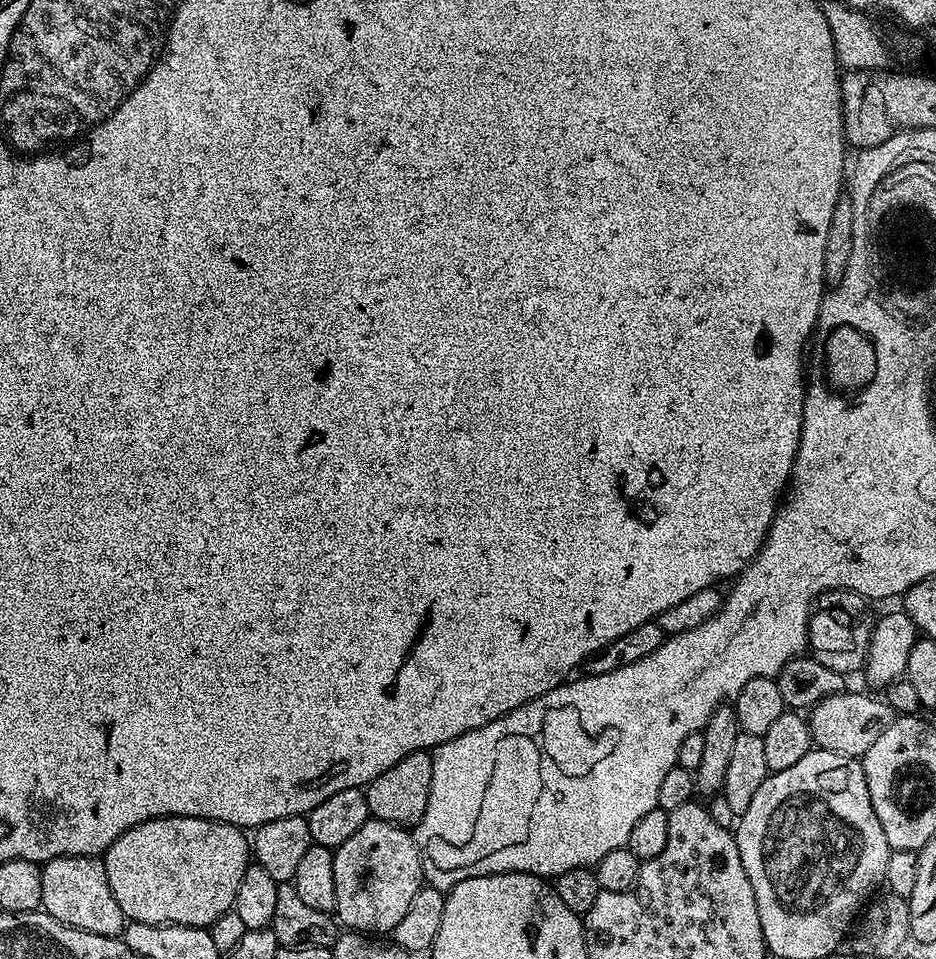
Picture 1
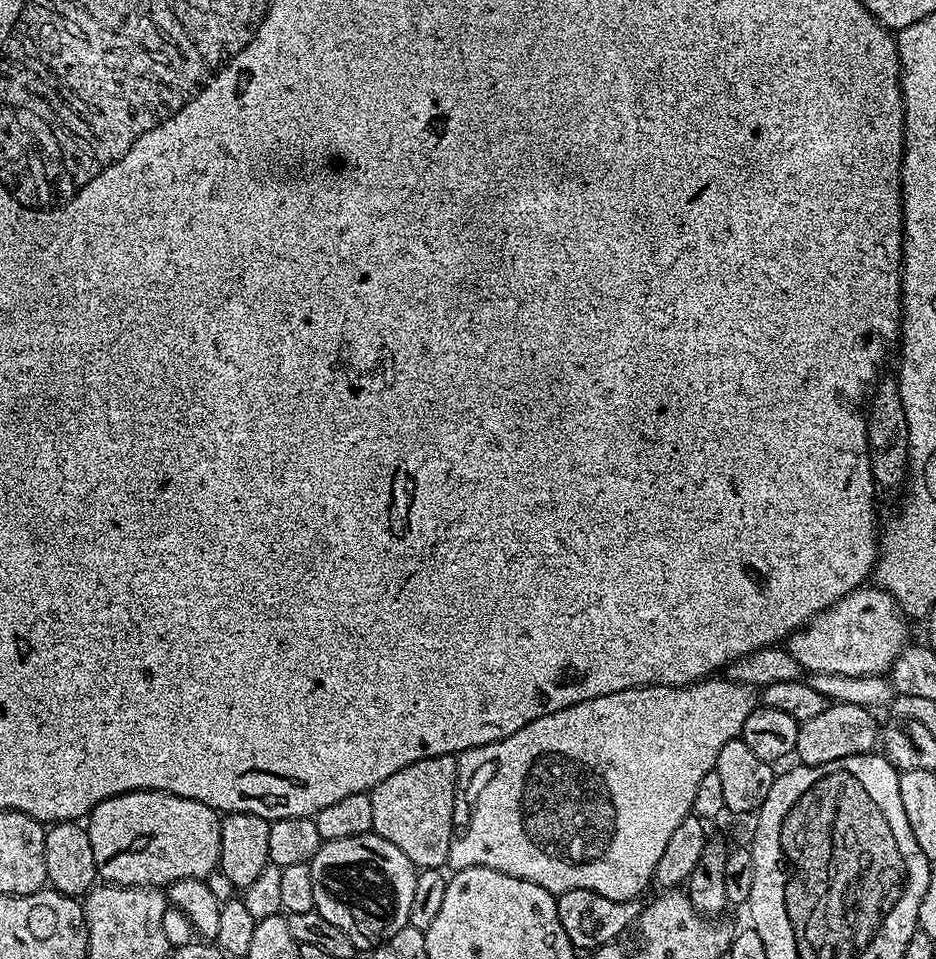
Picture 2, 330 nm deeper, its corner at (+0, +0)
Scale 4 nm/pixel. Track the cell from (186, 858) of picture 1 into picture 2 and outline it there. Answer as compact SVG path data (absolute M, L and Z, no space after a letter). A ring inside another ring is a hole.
M127 792L114 798L106 798L106 802L98 802L98 806L94 806L94 810L89 812L86 817L90 846L94 850L97 877L99 877L104 884L115 884L122 888L163 889L169 884L174 884L186 878L203 880L212 872L217 871L220 862L220 843L222 842L222 834L220 833L221 819L221 813L217 812L215 808L206 806L202 802L194 802L190 798L176 796L172 792Z

